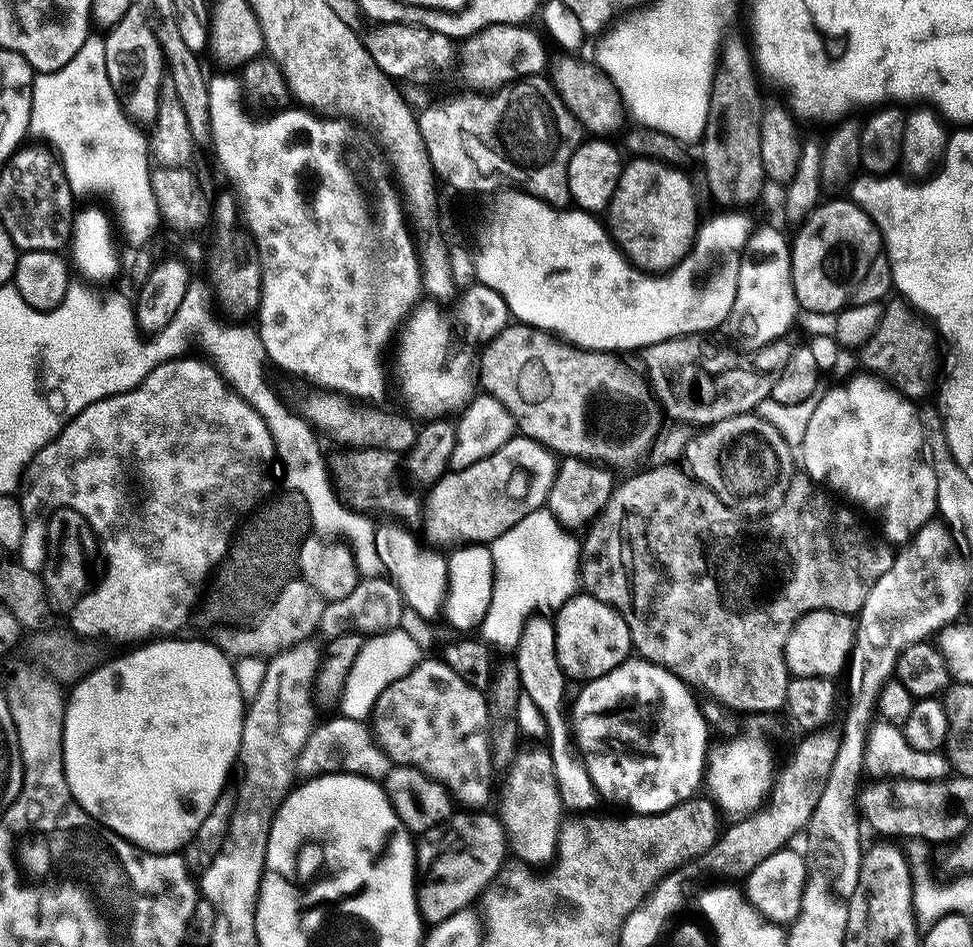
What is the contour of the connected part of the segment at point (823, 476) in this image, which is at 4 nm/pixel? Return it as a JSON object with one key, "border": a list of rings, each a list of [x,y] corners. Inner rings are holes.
{"border":[[[867,375],[856,376],[849,384],[840,384],[816,400],[814,414],[806,418],[804,445],[798,452],[809,480],[825,480],[834,491],[857,500],[870,512],[877,512],[884,523],[883,537],[893,546],[903,546],[919,533],[916,531],[931,516],[937,515],[936,475],[922,451],[926,428],[920,425],[920,416],[912,405],[915,403],[879,375]]]}

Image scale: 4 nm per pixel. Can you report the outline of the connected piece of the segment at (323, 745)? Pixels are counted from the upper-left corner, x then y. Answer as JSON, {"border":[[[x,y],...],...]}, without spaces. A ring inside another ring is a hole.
{"border":[[[339,714],[333,716],[333,720],[328,720],[325,724],[317,723],[313,727],[300,752],[294,756],[301,777],[311,778],[329,776],[331,772],[349,772],[355,776],[364,776],[367,780],[383,781],[394,765],[375,744],[371,729],[365,721],[351,720]]]}

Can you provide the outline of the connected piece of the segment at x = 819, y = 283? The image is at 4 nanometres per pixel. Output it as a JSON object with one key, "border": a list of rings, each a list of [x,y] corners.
{"border":[[[851,199],[827,200],[816,205],[799,225],[796,237],[791,237],[790,263],[797,305],[808,306],[814,312],[835,314],[845,307],[846,300],[845,297],[843,300],[840,296],[832,296],[832,292],[838,291],[840,284],[849,283],[848,275],[856,260],[867,262],[881,255],[882,237],[868,213]]]}

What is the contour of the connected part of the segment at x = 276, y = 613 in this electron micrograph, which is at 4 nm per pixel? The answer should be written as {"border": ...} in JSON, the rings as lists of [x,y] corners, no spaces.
{"border":[[[290,578],[279,592],[271,597],[269,604],[272,605],[253,624],[248,624],[245,628],[218,629],[214,637],[216,647],[221,648],[229,658],[244,656],[271,658],[277,652],[299,645],[302,640],[300,638],[304,634],[315,631],[325,601],[321,600],[320,595],[313,591],[304,580]]]}

